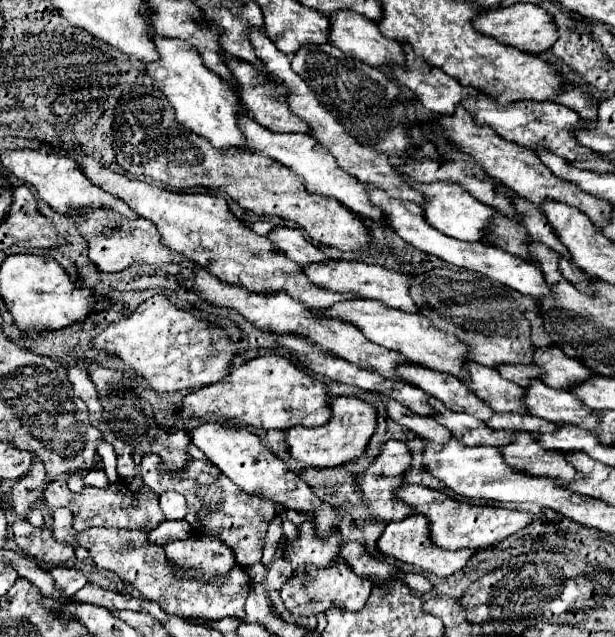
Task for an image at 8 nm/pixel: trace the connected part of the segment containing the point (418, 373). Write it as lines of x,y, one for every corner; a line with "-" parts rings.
402,363
396,367
396,373
400,375
402,381
420,387
428,395
434,395
440,399
450,411
462,411
470,413
478,419
488,419
490,417
490,407
482,403
458,377
450,373
440,373
434,369
418,367
418,365
408,365

